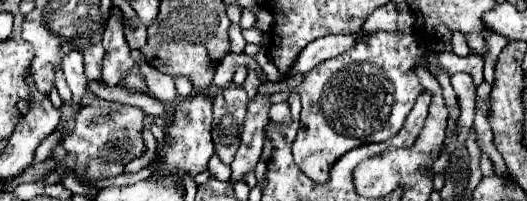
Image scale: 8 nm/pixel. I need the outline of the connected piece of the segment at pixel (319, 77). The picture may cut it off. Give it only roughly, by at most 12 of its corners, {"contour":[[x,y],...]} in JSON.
{"contour":[[374,32],[312,68],[292,144],[326,182],[396,136],[428,68],[414,36]]}

